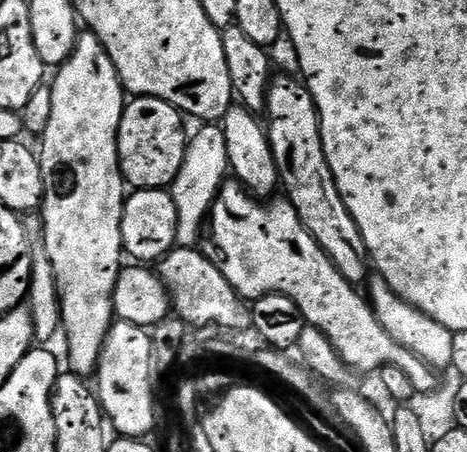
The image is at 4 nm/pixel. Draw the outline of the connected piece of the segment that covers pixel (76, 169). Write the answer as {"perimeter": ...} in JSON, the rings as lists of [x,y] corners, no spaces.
{"perimeter":[[[82,32],[78,35],[78,43],[74,49],[74,55],[65,62],[63,66],[57,67],[58,74],[52,81],[50,91],[52,92],[52,120],[48,120],[48,128],[40,136],[42,150],[40,157],[42,159],[42,175],[44,176],[44,188],[46,189],[46,198],[42,201],[40,217],[42,219],[42,237],[48,256],[52,260],[52,272],[56,272],[56,288],[58,289],[58,299],[62,301],[62,328],[61,333],[66,334],[66,354],[70,357],[69,369],[75,374],[90,376],[97,371],[98,363],[102,360],[102,349],[106,347],[106,337],[110,335],[110,327],[116,321],[114,309],[114,293],[118,277],[122,275],[124,269],[124,251],[122,249],[122,221],[124,220],[124,204],[128,197],[128,187],[126,180],[122,176],[120,160],[118,159],[118,133],[120,132],[120,120],[122,113],[126,111],[128,95],[122,88],[122,81],[116,72],[116,64],[112,64],[112,56],[100,44],[100,40],[92,33]]]}

